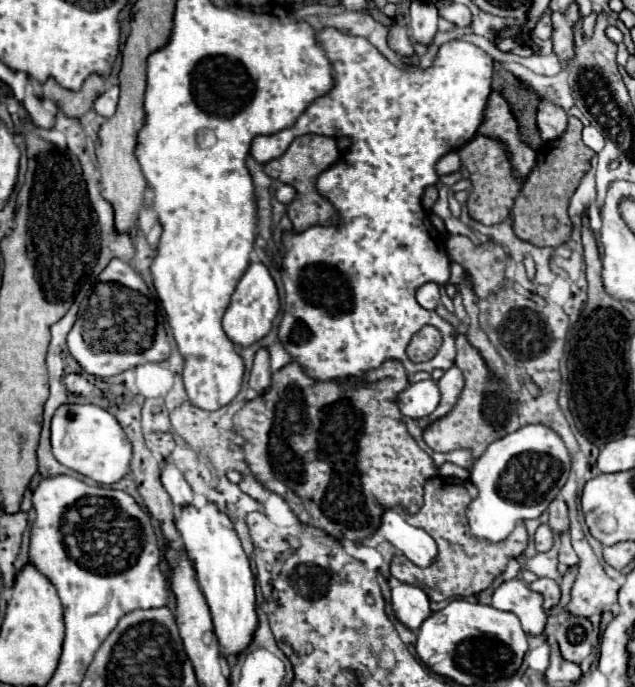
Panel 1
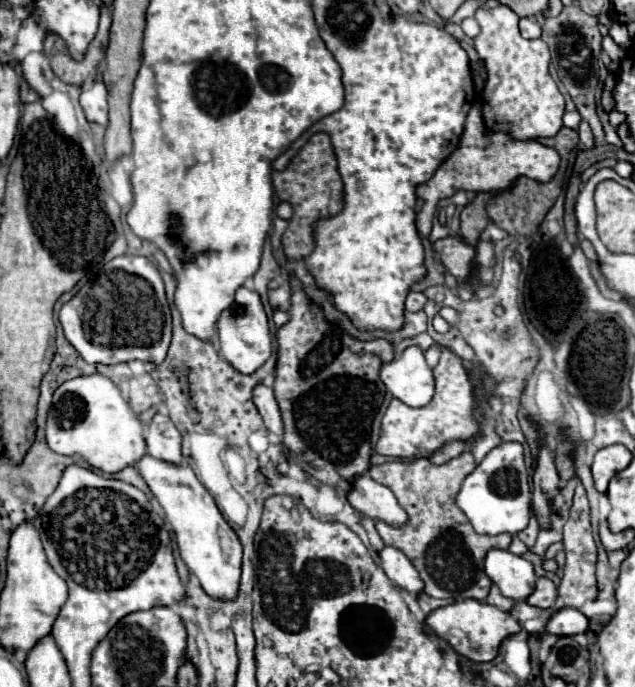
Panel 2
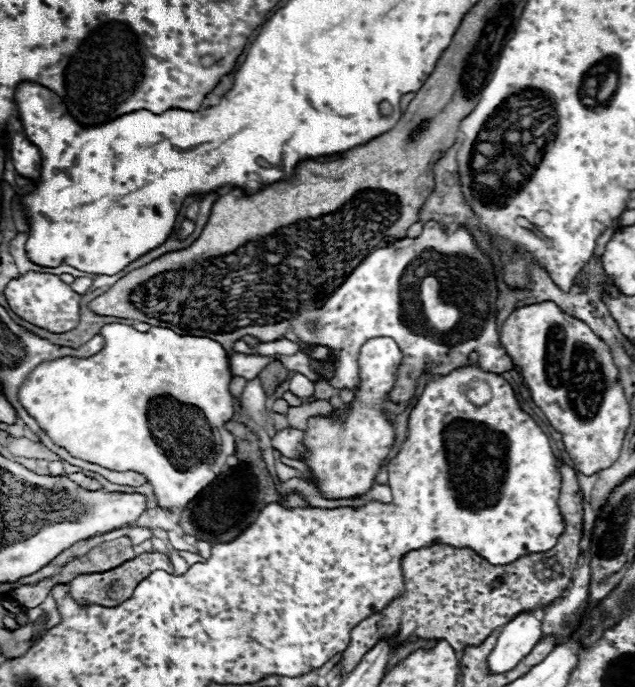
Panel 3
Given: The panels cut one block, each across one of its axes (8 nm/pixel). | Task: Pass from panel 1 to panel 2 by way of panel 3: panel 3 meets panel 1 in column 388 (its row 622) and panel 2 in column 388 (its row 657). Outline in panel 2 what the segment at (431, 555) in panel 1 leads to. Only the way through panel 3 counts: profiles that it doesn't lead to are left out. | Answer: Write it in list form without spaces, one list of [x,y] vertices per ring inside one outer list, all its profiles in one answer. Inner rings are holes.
[[[366,474],[354,480],[352,490],[348,492],[348,500],[362,516],[374,522],[386,522],[394,528],[408,524],[408,514],[398,504],[396,496]]]

